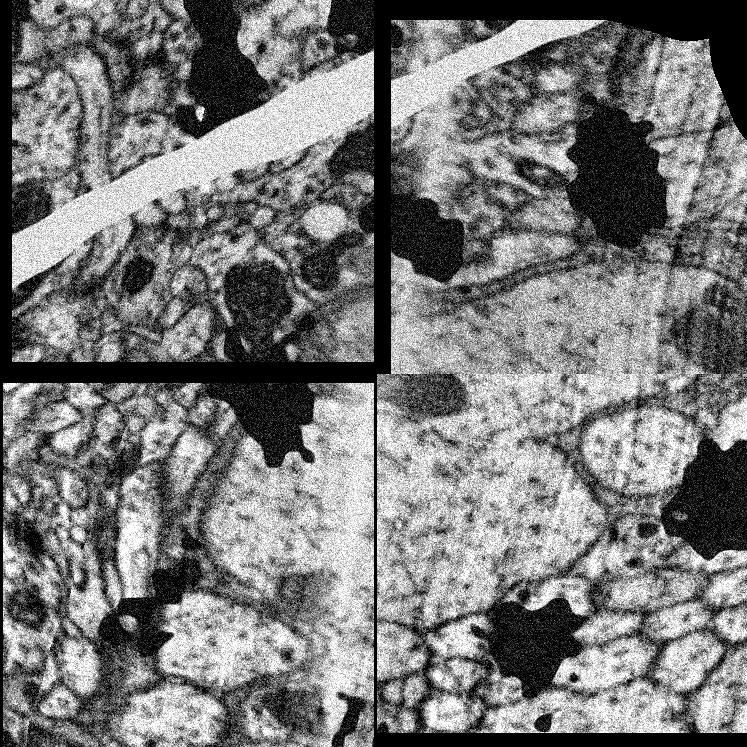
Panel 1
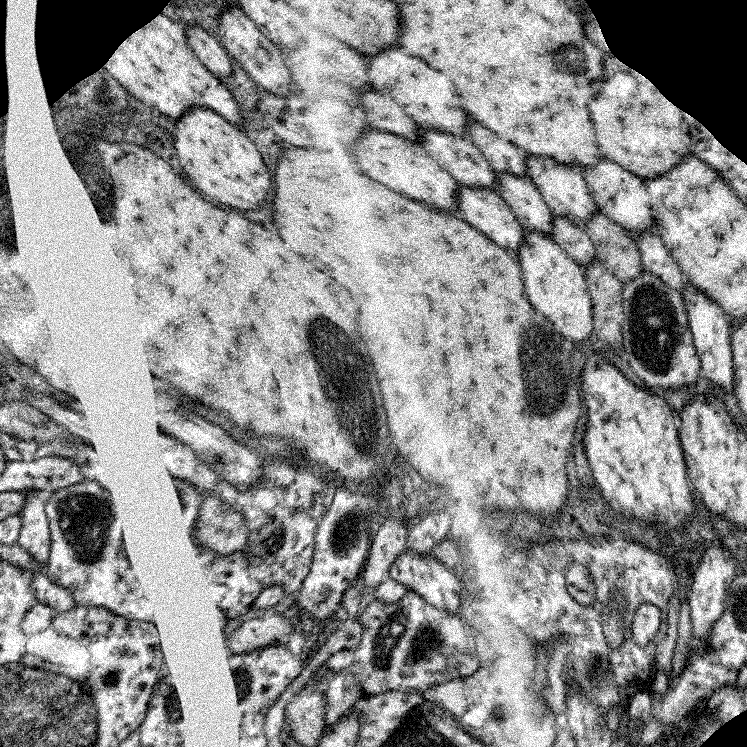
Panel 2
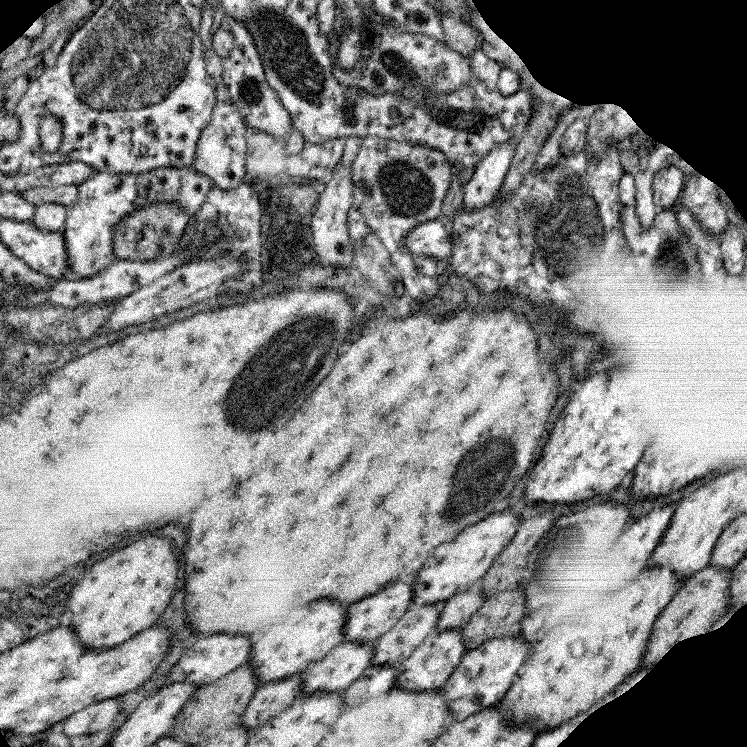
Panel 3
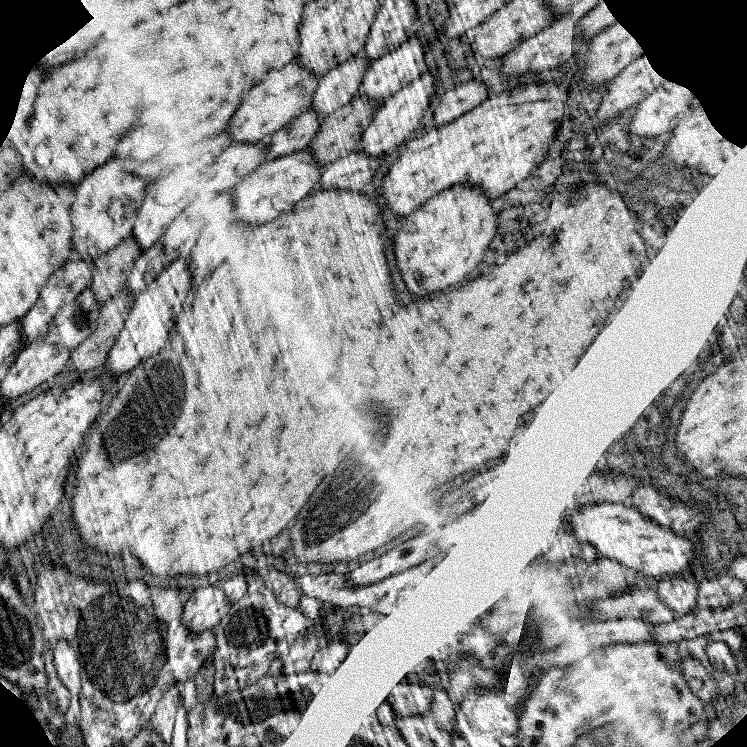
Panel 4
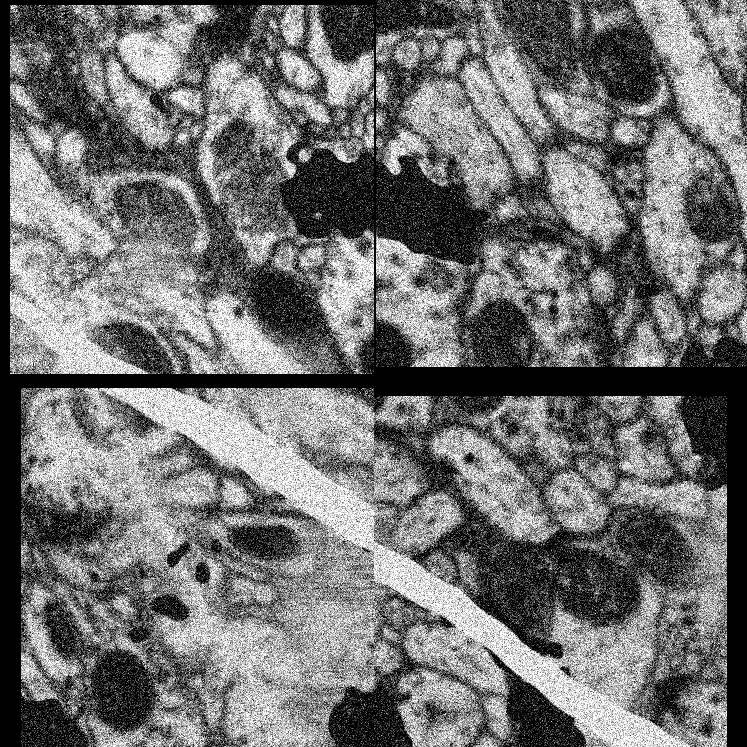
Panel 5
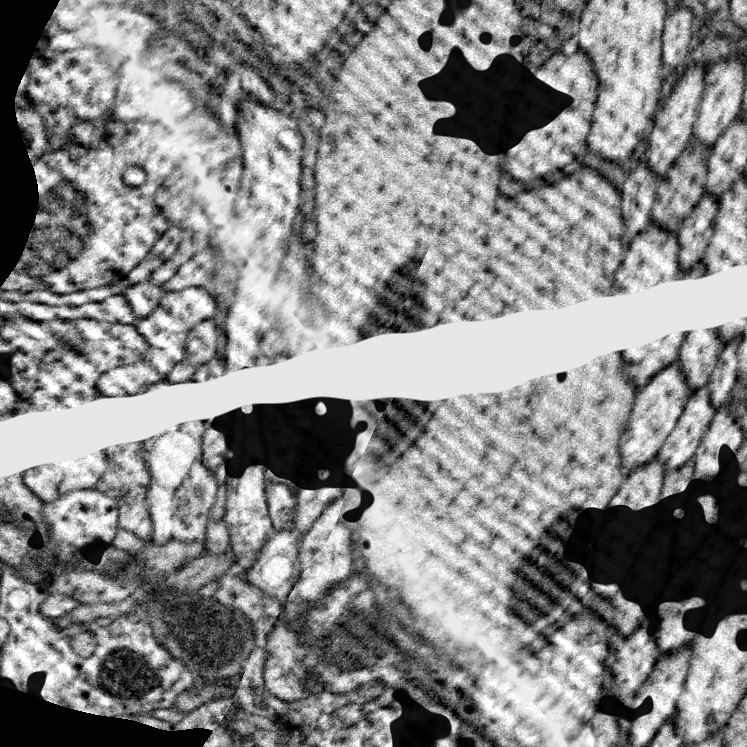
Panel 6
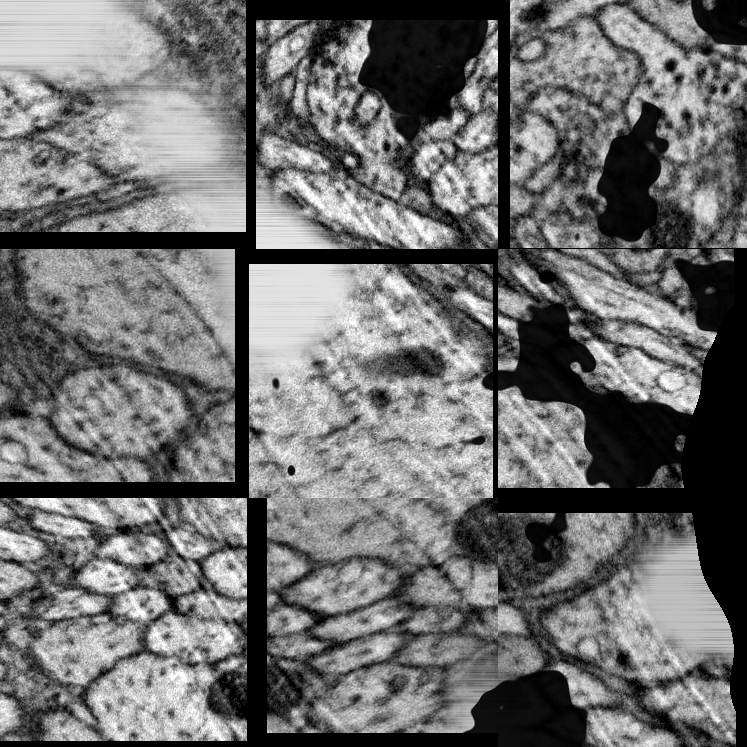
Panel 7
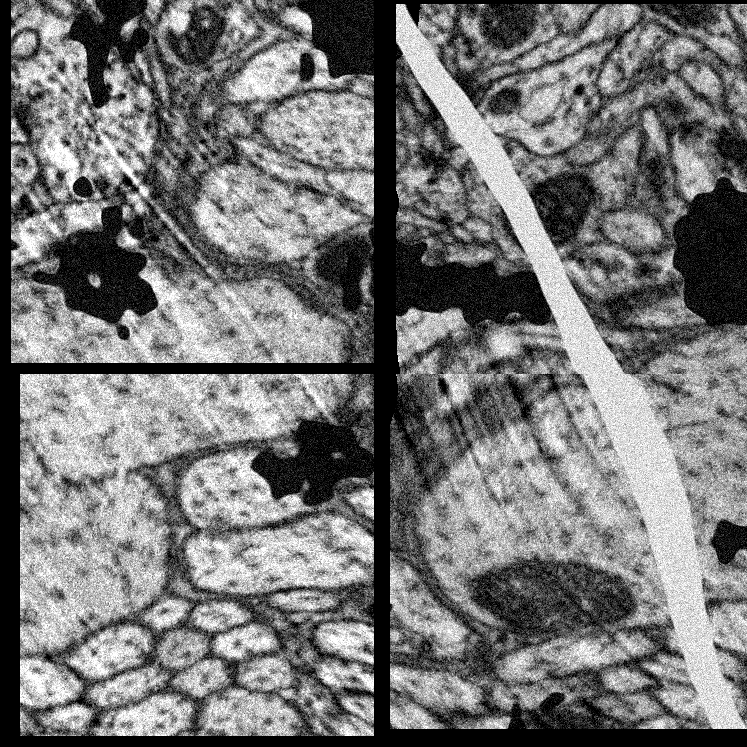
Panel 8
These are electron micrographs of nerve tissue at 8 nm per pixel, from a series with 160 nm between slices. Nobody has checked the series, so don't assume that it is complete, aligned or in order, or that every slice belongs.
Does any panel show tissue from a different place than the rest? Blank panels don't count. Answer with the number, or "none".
5

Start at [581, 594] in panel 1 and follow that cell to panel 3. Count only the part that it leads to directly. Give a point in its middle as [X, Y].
[285, 650]

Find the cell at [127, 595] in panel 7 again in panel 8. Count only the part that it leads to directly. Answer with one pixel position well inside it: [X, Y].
[205, 677]

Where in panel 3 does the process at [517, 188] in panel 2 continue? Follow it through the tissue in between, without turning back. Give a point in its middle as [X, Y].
[393, 648]

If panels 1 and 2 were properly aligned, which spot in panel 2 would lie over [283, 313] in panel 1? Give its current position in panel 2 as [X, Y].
[357, 486]

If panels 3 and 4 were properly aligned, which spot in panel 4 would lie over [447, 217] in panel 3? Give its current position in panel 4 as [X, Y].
[215, 616]

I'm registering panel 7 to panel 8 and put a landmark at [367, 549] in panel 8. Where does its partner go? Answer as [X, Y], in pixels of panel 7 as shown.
[32, 451]

